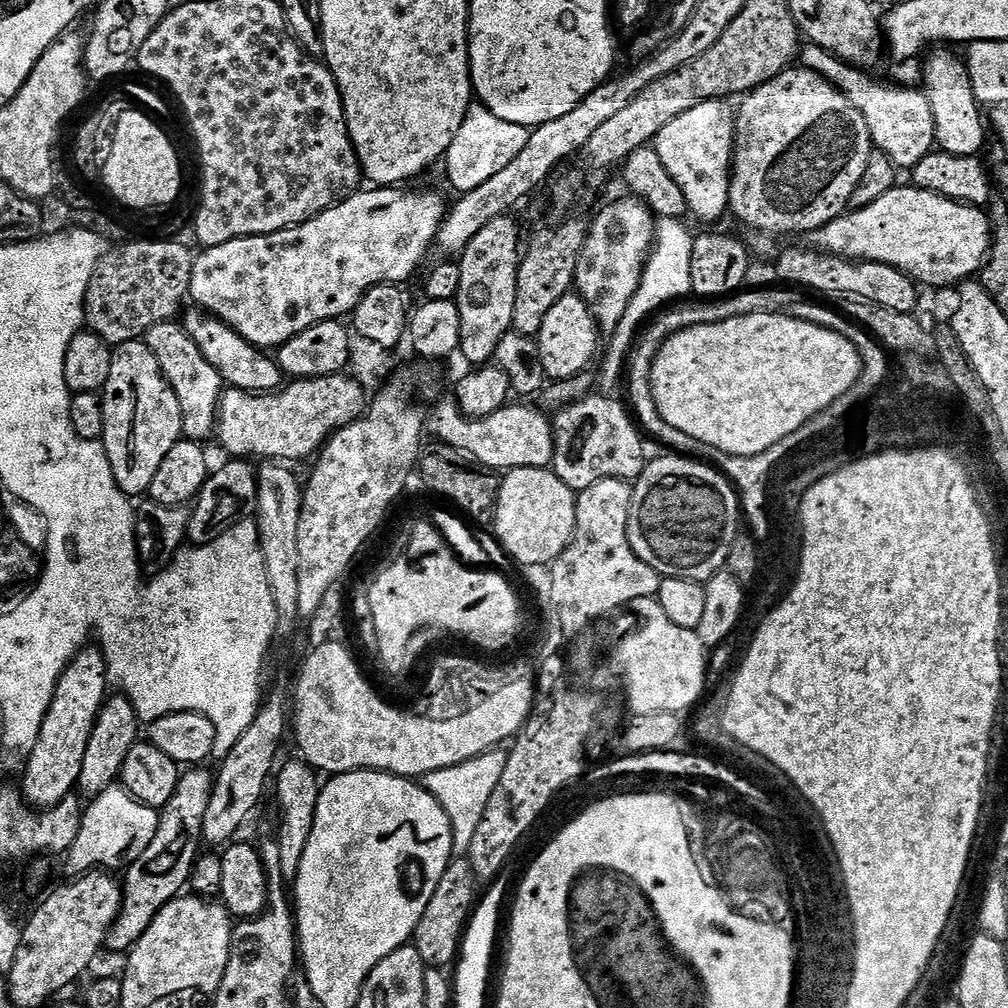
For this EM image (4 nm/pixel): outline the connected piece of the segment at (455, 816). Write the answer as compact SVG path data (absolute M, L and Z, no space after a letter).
M504 748L492 749L474 759L459 763L458 766L444 767L423 777L422 786L439 802L450 818L453 857L467 855L470 843L474 840L474 833L486 812L486 805L490 802L503 771L506 770L508 753L509 751Z

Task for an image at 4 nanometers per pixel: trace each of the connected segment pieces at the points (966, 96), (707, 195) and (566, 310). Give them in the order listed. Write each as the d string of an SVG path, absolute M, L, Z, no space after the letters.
M936 52L924 64L924 84L923 91L926 93L930 102L930 110L934 118L935 143L938 145L939 151L949 152L955 156L975 156L981 150L984 144L984 124L986 128L986 120L980 117L981 105L978 103L971 88L971 78L968 76L968 66L963 59L960 60L952 52Z
M727 99L719 100L703 100L702 103L694 105L690 110L686 110L682 114L678 114L670 122L666 122L666 126L662 126L660 133L654 138L654 147L658 158L662 158L662 166L666 166L666 170L670 170L670 178L674 178L674 182L678 182L678 187L682 190L682 194L686 194L686 202L688 203L688 211L694 217L700 220L716 220L723 212L729 211L728 199L730 198L730 186L732 185L732 153L736 143L736 118L734 115L733 105L728 105Z
M569 294L554 302L550 314L546 314L546 322L542 322L538 343L542 354L542 366L548 377L553 381L568 380L571 376L589 371L588 363L593 359L592 364L601 351L602 333L584 299L579 294Z

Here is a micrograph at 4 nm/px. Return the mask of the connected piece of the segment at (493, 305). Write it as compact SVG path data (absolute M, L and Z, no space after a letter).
M499 216L486 222L458 258L460 284L454 293L459 314L458 352L472 366L487 365L496 355L498 342L512 328L517 270L522 259L520 230L513 218Z

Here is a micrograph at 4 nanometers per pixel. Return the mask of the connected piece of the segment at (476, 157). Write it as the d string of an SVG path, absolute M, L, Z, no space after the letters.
M474 102L468 108L462 127L455 134L444 159L449 182L460 194L476 190L522 152L529 141L529 134L530 130L523 124L503 119L491 107L486 108L480 102Z

